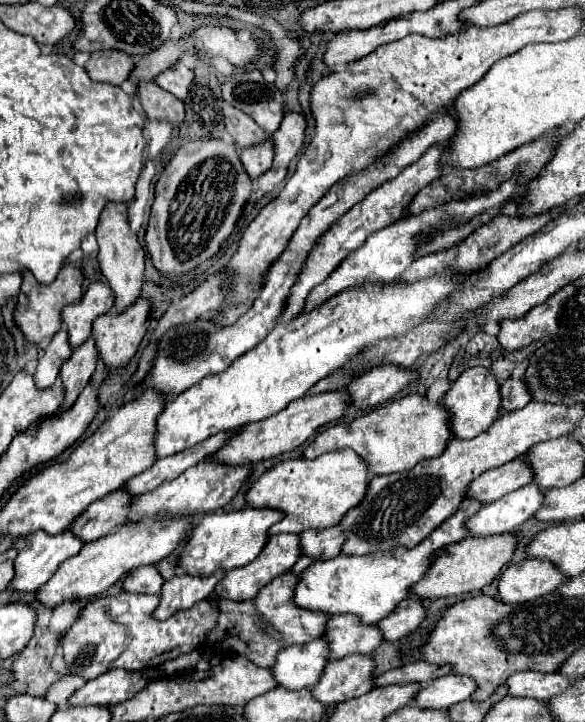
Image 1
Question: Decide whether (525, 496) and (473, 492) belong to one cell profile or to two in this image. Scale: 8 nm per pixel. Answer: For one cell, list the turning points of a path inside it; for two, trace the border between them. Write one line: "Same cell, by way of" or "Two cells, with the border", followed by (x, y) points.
Two cells, with the border (483, 505), (493, 503), (504, 497), (504, 495), (512, 494), (512, 491), (516, 491), (516, 489), (525, 487), (533, 482)

